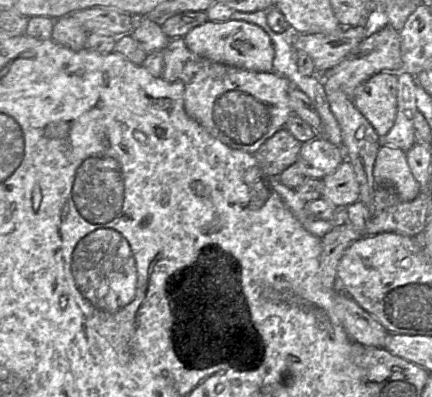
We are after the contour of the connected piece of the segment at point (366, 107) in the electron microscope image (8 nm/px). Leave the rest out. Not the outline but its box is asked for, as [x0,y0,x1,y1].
[352,72,398,138]

